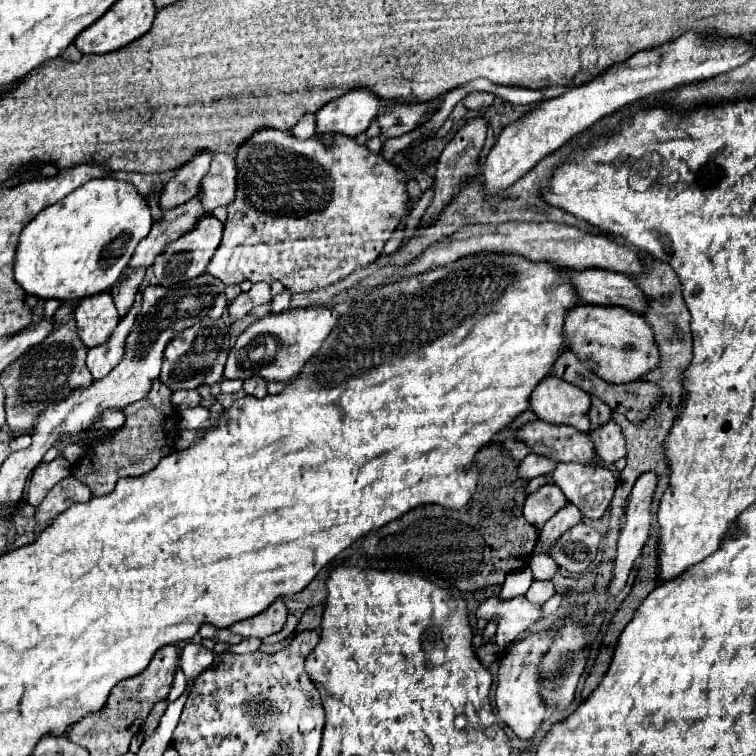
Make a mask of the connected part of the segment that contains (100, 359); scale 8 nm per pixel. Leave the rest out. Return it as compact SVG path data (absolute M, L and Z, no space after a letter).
M139 293L135 297L135 305L133 305L131 313L127 313L127 317L123 317L123 321L119 321L115 333L111 335L111 341L107 341L107 345L99 345L99 349L89 349L87 369L91 371L93 379L101 379L107 373L111 373L111 369L123 359L125 341L137 323L137 315L139 315Z

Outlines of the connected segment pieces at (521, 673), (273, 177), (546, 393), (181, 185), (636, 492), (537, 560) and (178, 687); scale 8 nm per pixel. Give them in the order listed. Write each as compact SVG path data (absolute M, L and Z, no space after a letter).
M571 603L569 611L565 615L561 615L549 629L539 631L539 633L527 633L521 641L513 643L505 653L501 653L499 657L499 675L497 675L497 689L495 689L495 705L497 705L497 713L501 717L501 721L521 739L521 741L531 741L535 731L539 729L539 725L545 719L545 711L547 711L547 703L543 701L539 687L541 687L541 675L539 675L539 665L549 649L549 645L553 643L555 635L559 633L559 629L573 621L579 623L585 619L585 611L587 605L579 605L579 603Z
M263 127L259 131L255 131L247 141L243 141L237 149L235 155L235 163L237 163L237 193L235 199L227 205L227 221L225 221L225 231L223 231L223 239L221 245L217 247L215 257L211 259L207 273L213 277L219 277L225 285L235 285L241 283L243 279L249 279L251 283L257 281L281 281L285 287L289 287L293 293L303 293L303 291L313 291L319 287L327 287L331 283L335 283L337 279L349 275L351 271L369 265L371 261L375 261L375 257L381 255L385 243L389 241L391 233L395 231L395 227L399 225L401 217L407 211L407 187L405 187L405 177L397 173L397 169L387 163L381 155L371 153L365 145L355 143L355 139L351 137L343 137L343 135L333 135L335 141L331 145L327 145L323 141L323 137L313 135L311 139L297 139L291 131L281 131L281 129L271 129L271 127Z
M549 375L533 389L529 409L545 423L569 425L579 431L587 431L589 403L591 399L583 389Z
M199 151L191 161L175 169L175 177L163 185L159 205L161 209L173 209L175 205L183 205L185 201L193 199L199 189L199 181L209 169L213 159L211 151Z
M643 473L629 497L627 497L627 505L623 507L623 513L621 513L621 529L619 529L619 541L617 541L617 555L613 559L613 577L611 577L611 585L607 587L607 597L615 597L627 583L627 577L633 569L633 563L635 559L641 555L641 549L649 537L649 503L651 503L651 497L653 497L653 491L655 491L655 485L657 485L657 479L655 479L655 473Z
M539 549L537 555L531 557L529 567L531 567L531 571L533 571L533 579L537 579L537 581L549 581L549 579L553 579L553 575L557 573L555 561L551 561L551 559L543 553L543 549Z
M177 669L177 671L175 671L175 679L173 679L173 687L171 687L171 693L169 693L167 701L177 699L183 691L185 691L185 675L183 675L181 669Z

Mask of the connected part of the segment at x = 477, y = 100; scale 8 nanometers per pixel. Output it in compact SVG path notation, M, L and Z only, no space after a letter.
M473 91L463 99L463 105L471 111L481 111L493 103L495 95L493 93L483 93L483 91Z

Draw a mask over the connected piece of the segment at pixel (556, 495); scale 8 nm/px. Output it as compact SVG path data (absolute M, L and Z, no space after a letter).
M545 483L541 489L537 489L533 495L525 499L523 515L527 523L531 523L535 529L543 529L543 525L567 503L565 493L551 483Z

